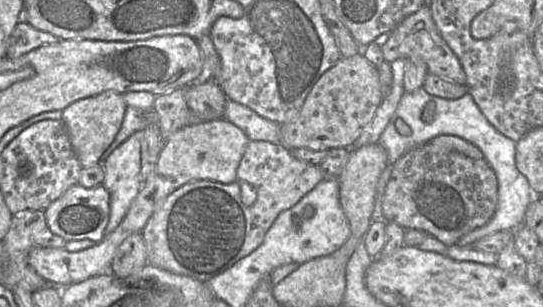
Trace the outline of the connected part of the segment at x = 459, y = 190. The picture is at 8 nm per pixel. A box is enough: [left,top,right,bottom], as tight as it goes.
[382,143,497,247]

